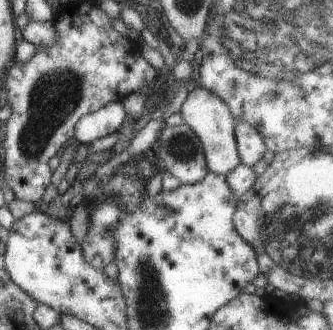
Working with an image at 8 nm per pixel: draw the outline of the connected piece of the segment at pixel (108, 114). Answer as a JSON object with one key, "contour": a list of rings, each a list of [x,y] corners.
{"contour":[[[116,100],[98,111],[83,115],[75,125],[72,139],[79,145],[89,144],[96,139],[114,134],[121,128],[126,116],[123,100]]]}

